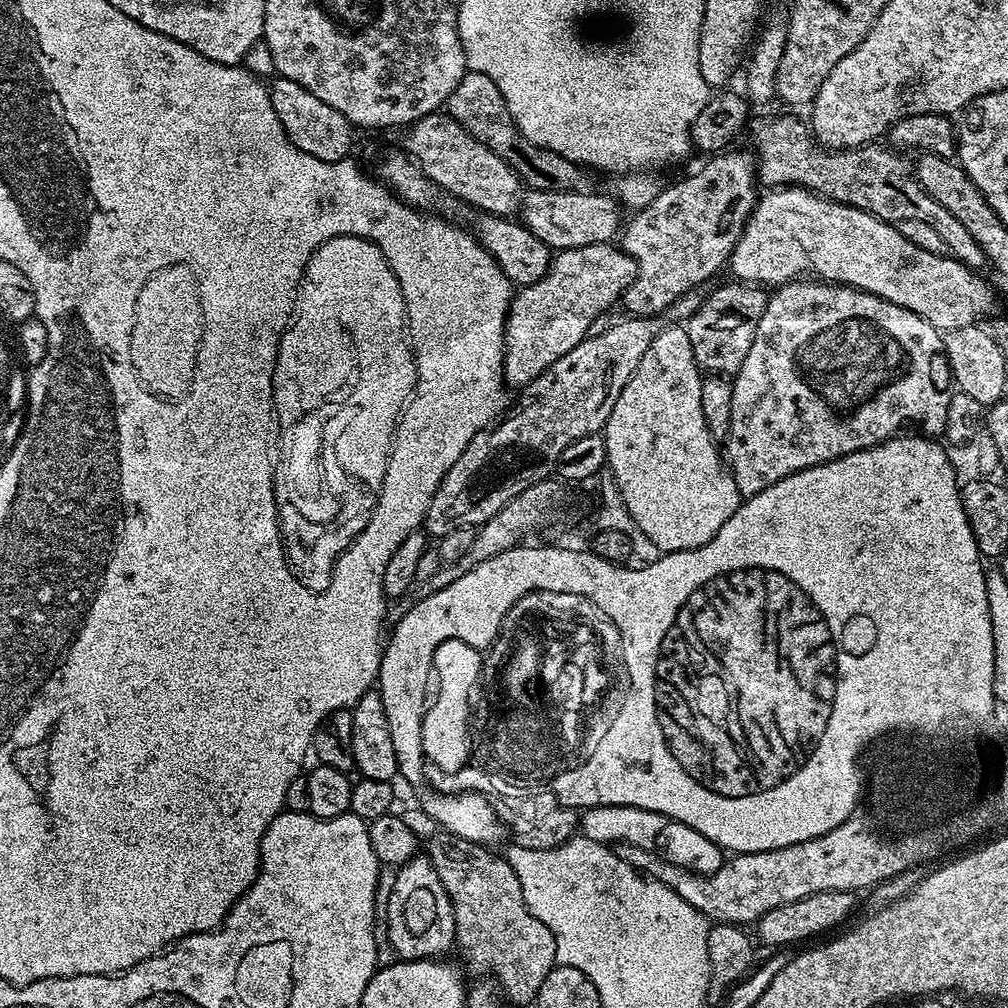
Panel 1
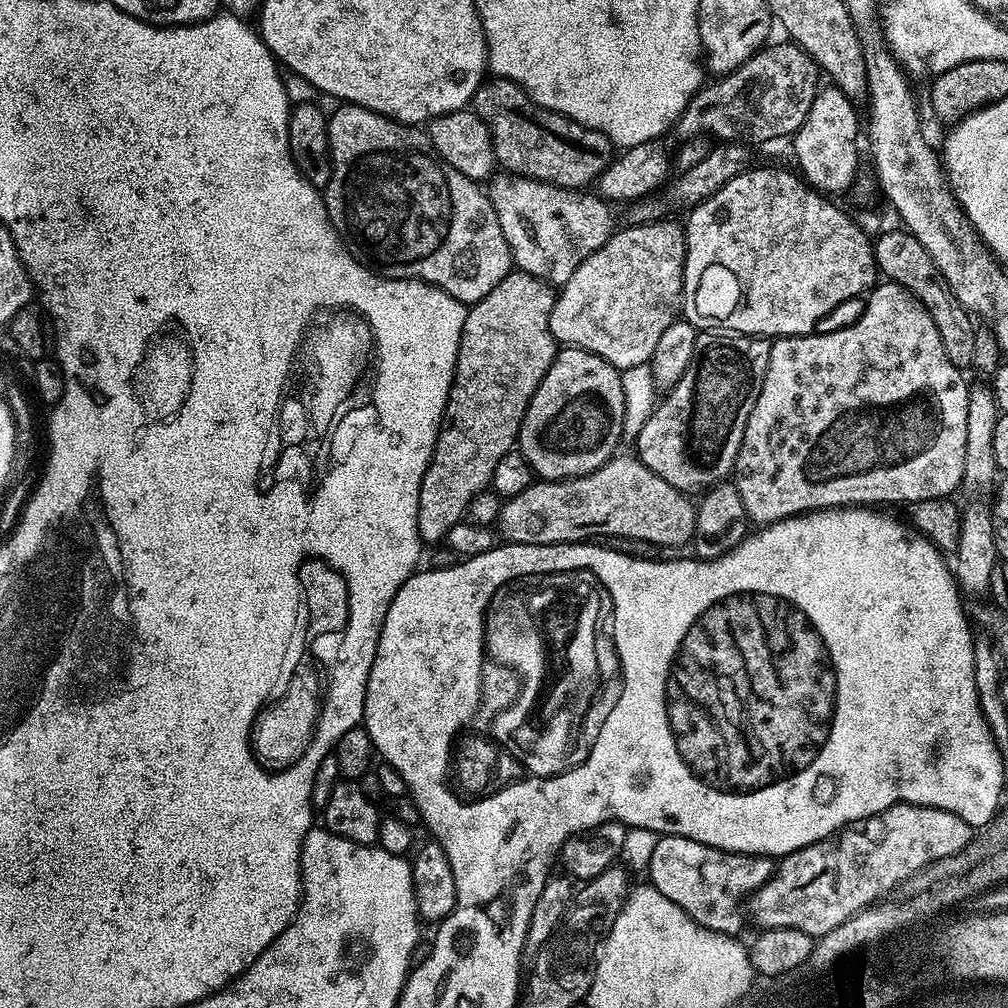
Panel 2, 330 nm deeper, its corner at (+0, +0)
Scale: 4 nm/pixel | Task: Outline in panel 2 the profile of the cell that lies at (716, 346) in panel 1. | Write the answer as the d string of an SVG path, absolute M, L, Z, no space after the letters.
M700 334L697 335L694 354L690 358L690 366L686 366L686 374L678 378L673 388L667 389L668 396L657 403L655 410L646 418L646 426L636 435L634 441L635 455L658 478L666 478L670 486L674 486L685 494L703 493L714 484L727 481L736 467L736 455L742 442L742 434L746 430L746 422L750 418L750 410L754 410L754 402L758 402L758 390L762 390L762 378L766 374L766 366L770 358L771 343L767 339L739 334Z

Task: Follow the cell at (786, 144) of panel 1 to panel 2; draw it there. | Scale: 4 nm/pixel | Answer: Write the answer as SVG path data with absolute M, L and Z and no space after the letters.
M485 79L480 89L473 94L471 107L480 115L482 122L486 122L494 142L496 163L505 173L525 176L559 188L584 190L600 179L602 170L606 170L608 163L614 159L614 146L602 133L590 130L554 110L538 106L513 80Z

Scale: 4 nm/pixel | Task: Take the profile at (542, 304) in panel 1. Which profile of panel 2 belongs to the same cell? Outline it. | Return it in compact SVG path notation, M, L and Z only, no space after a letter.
M513 270L490 290L490 294L486 294L486 298L467 309L456 355L456 373L448 391L440 433L418 494L418 534L425 545L439 545L450 529L465 519L474 494L491 485L498 458L513 451L526 406L534 390L538 390L546 370L550 370L558 351L556 339L548 329L553 299L554 292L549 285L535 280L530 274Z

